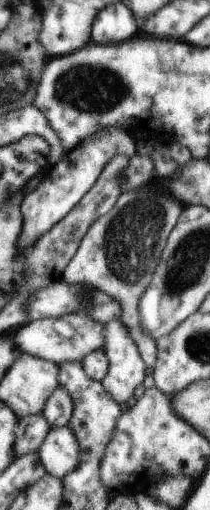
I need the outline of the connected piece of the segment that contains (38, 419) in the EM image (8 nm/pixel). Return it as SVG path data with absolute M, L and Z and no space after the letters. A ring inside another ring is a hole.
M41 414L20 418L17 432L17 457L38 452L53 429L49 420Z

